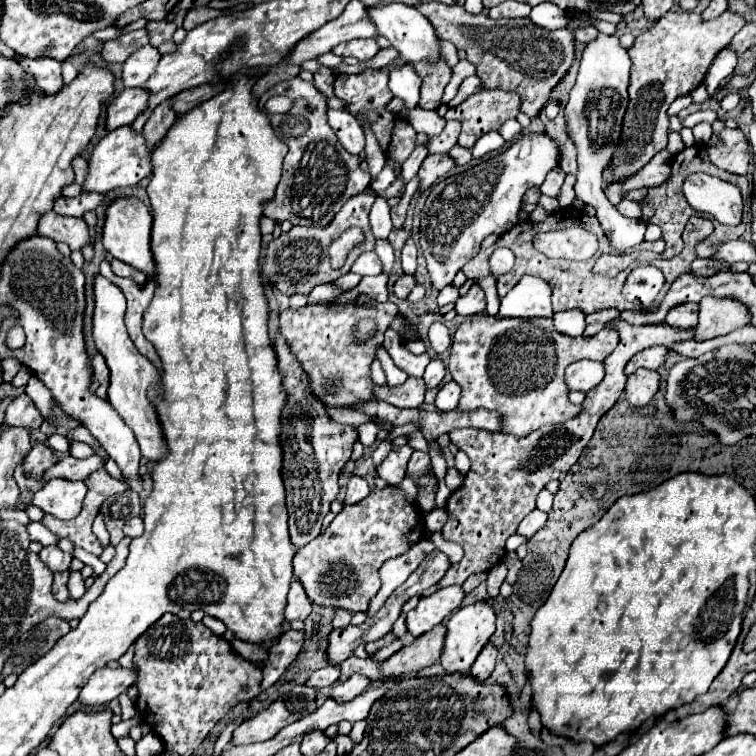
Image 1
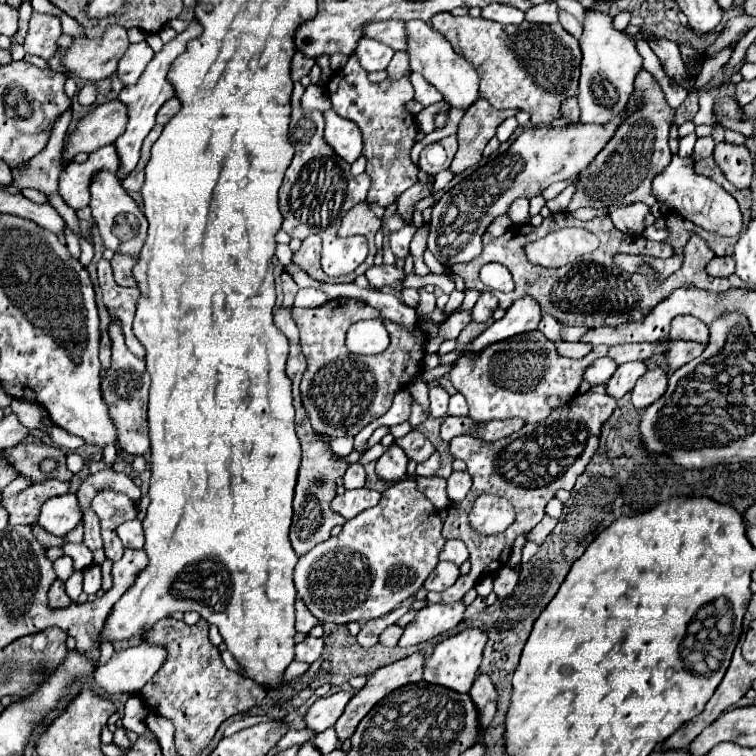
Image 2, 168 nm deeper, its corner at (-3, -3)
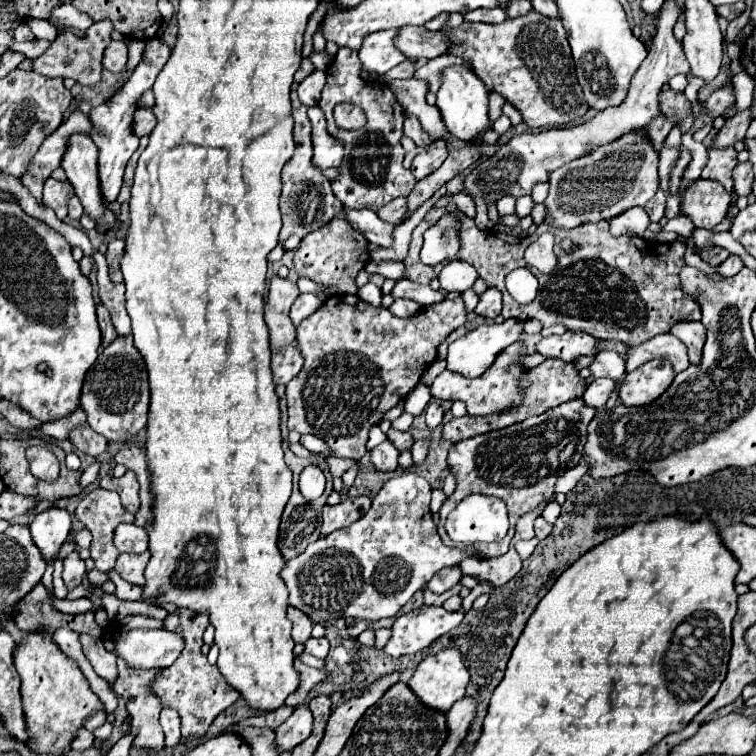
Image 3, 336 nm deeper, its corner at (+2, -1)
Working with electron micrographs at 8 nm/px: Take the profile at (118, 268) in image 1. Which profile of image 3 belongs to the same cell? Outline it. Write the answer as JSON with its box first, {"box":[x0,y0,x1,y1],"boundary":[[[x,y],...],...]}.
{"box":[107,239,125,283],"boundary":[[[111,239],[107,249],[107,263],[109,263],[109,277],[113,283],[123,283],[121,275],[121,257],[125,255],[125,241],[123,239]]]}

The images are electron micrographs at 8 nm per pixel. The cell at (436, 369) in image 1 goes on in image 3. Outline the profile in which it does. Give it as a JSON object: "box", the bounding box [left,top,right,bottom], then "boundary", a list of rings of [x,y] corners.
{"box":[425,403,443,429],"boundary":[[[429,403],[425,415],[427,415],[427,427],[435,429],[443,419],[443,407],[439,403]]]}

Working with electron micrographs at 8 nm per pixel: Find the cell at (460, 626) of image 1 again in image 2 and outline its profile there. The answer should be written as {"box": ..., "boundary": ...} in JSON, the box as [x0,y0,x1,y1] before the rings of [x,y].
{"box":[424,629,488,693],"boundary":[[[466,629],[458,635],[444,639],[442,643],[436,645],[434,653],[424,663],[424,681],[452,689],[456,693],[468,693],[472,683],[476,681],[476,673],[482,661],[482,649],[486,641],[488,641],[488,633],[482,629]]]}

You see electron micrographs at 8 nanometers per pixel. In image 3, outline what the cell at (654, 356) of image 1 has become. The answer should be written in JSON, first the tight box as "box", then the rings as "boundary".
{"box":[583,379,615,409],"boundary":[[[595,379],[595,381],[585,389],[583,401],[585,401],[587,405],[591,405],[591,407],[601,409],[601,407],[607,403],[607,399],[611,397],[613,389],[615,389],[615,381],[613,381],[613,379]]]}

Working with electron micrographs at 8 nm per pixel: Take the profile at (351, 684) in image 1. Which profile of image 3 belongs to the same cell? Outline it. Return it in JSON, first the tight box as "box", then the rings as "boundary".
{"box":[275,705,313,751],"boundary":[[[299,705],[293,711],[293,715],[285,723],[281,723],[275,731],[279,751],[293,749],[301,741],[305,741],[311,735],[311,729],[313,729],[313,713],[307,705]]]}

